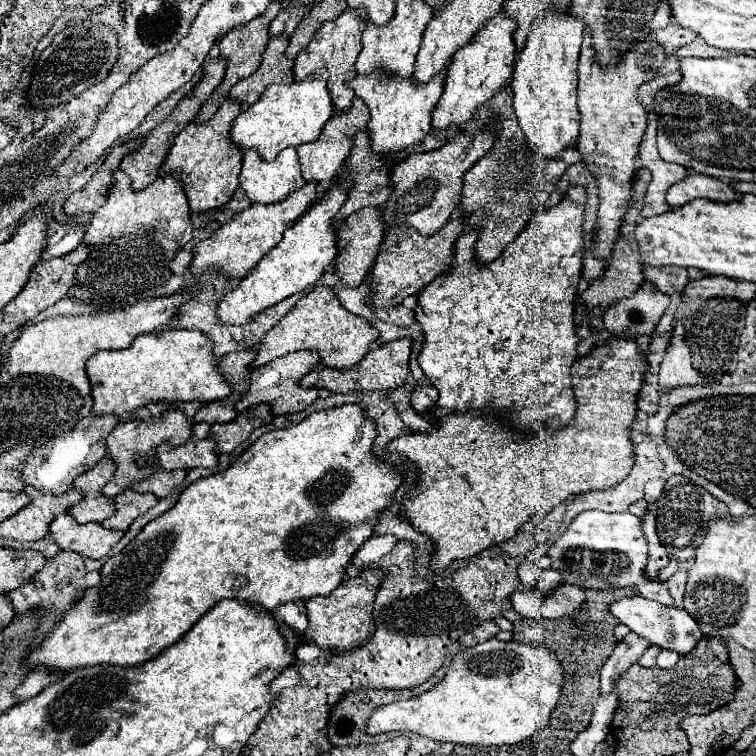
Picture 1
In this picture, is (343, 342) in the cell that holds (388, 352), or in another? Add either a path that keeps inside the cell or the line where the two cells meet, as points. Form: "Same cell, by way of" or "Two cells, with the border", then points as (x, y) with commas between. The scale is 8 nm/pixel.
Two cells, with the border (320, 364), (338, 370), (348, 369), (353, 367), (353, 365), (357, 365), (370, 351)

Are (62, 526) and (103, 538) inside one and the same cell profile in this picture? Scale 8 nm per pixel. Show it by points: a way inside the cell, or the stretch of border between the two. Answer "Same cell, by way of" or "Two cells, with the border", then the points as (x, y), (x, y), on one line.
Same cell, by way of (92, 540)

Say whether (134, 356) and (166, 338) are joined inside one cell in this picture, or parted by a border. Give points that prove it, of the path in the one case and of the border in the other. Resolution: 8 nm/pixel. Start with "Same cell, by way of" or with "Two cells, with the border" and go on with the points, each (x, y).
Same cell, by way of (134, 361)

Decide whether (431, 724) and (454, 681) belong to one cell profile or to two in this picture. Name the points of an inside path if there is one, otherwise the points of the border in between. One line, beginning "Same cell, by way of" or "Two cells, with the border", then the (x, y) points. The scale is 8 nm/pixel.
Same cell, by way of (441, 720)

